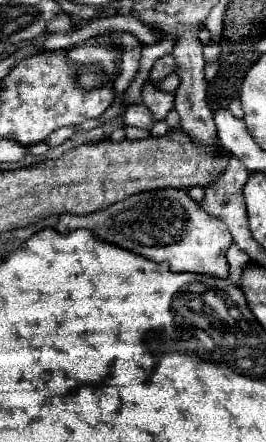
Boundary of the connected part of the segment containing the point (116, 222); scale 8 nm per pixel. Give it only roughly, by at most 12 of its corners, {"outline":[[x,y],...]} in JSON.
{"outline":[[183,189],[145,191],[57,231],[91,229],[151,261],[229,279],[233,239]]}

